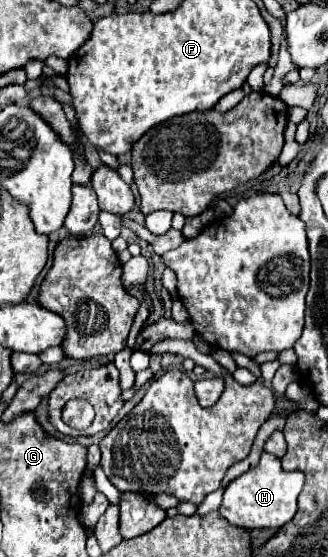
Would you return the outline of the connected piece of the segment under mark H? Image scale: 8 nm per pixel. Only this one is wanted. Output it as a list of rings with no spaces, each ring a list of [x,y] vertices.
[[[262,452],[262,458],[256,468],[244,472],[224,490],[224,500],[220,506],[220,516],[224,516],[230,524],[252,530],[258,526],[280,528],[290,522],[296,514],[296,500],[304,486],[302,472],[284,472],[280,466],[280,458],[274,454]]]

